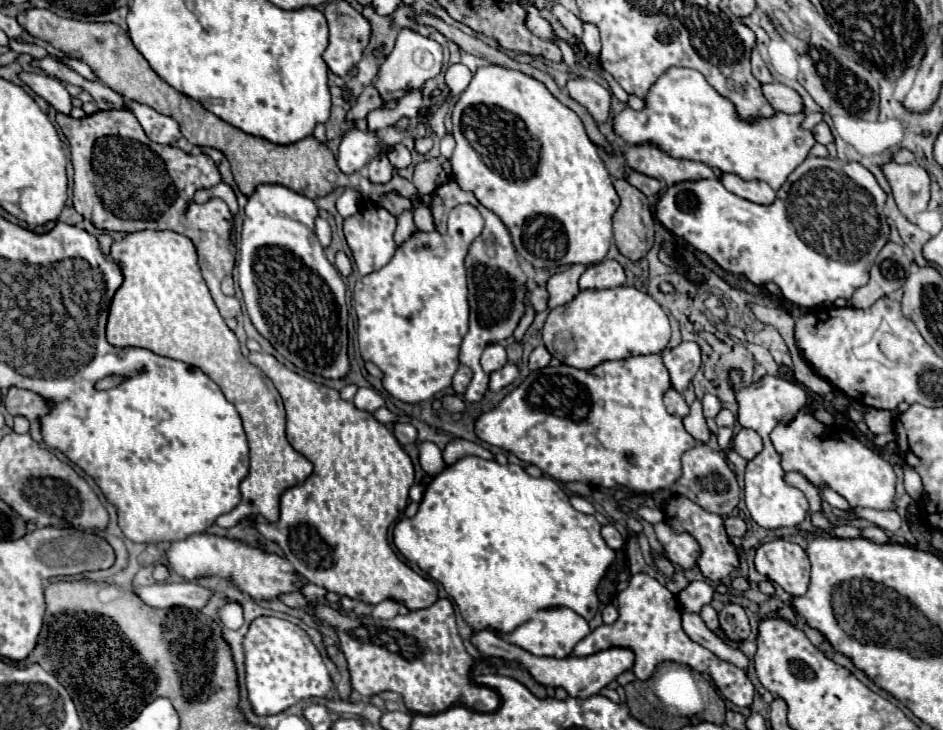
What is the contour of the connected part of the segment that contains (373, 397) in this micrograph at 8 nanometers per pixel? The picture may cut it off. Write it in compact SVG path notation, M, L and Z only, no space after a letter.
M360 387L358 393L356 393L356 397L354 397L354 405L356 405L358 409L362 409L362 411L372 413L372 411L376 411L378 407L384 405L384 399L382 399L382 397L378 395L378 391L374 391L372 387Z

